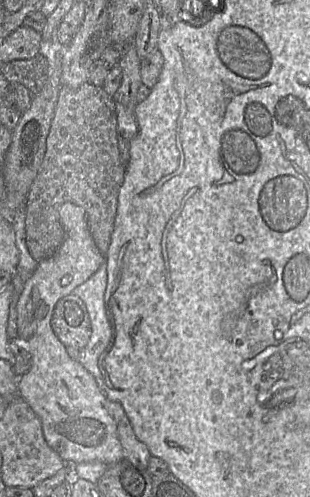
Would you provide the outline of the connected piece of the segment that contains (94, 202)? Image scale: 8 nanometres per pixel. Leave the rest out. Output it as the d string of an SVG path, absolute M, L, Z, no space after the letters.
M84 83L77 88L63 85L46 141L46 151L31 184L26 200L25 237L31 256L38 262L52 257L65 239L59 208L65 202L82 207L87 214L91 235L105 256L110 246L117 213L118 193L124 179L125 166L120 160L117 140L115 102L100 86Z

